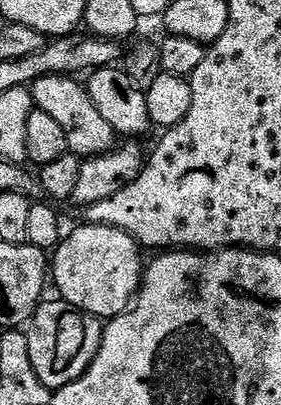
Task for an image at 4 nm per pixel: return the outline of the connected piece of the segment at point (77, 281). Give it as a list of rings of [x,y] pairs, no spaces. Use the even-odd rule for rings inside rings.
[[[106,222],[98,223],[87,224],[84,228],[77,229],[68,240],[66,237],[54,249],[53,284],[55,280],[56,286],[59,287],[58,295],[74,308],[82,308],[90,316],[114,318],[128,311],[129,305],[136,299],[145,276],[145,260],[143,264],[142,258],[139,257],[139,248],[135,245],[136,237],[132,233]]]

